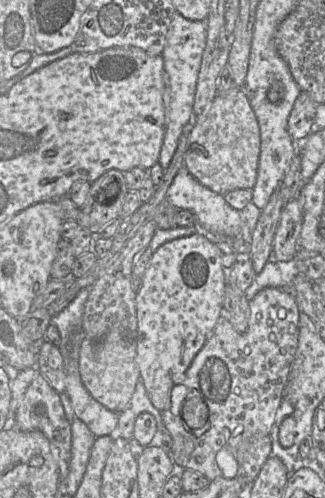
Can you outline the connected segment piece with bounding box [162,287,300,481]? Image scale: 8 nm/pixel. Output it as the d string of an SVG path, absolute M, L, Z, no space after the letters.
M267 287L249 301L249 308L248 328L242 334L234 330L223 314L219 317L210 337L185 373L182 383L188 388L188 395L180 411L174 414L170 408L162 412L165 428L172 437L172 454L178 454L184 445L186 469L199 472L209 481L223 476L224 469L230 469L228 460L234 461L240 475L247 444L270 435L298 346L300 309L292 294Z

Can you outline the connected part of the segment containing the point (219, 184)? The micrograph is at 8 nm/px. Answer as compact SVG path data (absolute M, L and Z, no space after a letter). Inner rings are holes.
M233 86L218 93L199 116L194 116L184 166L203 186L221 195L235 189L252 190L256 183L259 155L259 125L243 88Z

